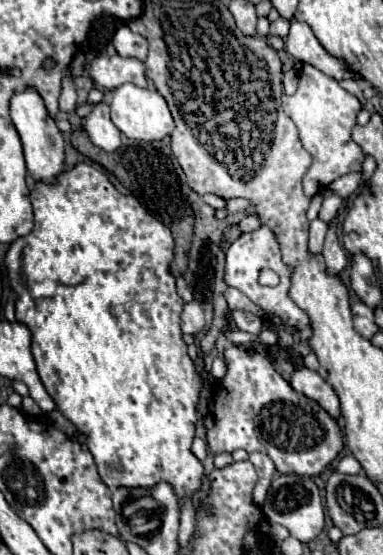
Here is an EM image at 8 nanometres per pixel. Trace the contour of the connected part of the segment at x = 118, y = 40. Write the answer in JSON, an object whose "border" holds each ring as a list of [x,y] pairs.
{"border":[[[121,26],[113,36],[113,46],[117,48],[117,54],[123,58],[137,58],[145,62],[147,58],[147,40],[141,34],[135,34],[129,30],[129,26]]]}

